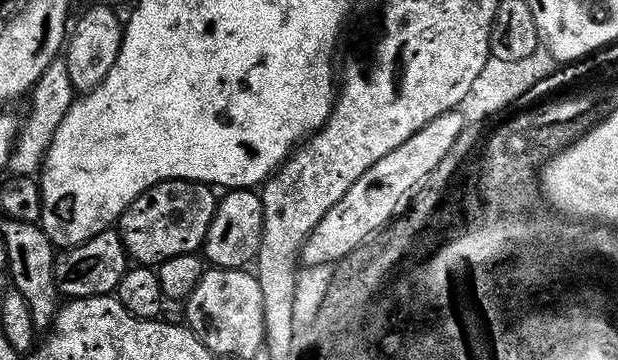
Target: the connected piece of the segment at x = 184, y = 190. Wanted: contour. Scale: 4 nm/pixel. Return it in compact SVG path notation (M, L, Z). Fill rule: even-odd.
M162 180L149 188L118 221L120 238L129 257L141 265L156 266L184 252L199 253L216 213L218 196L215 194L209 185L197 184L194 180Z

